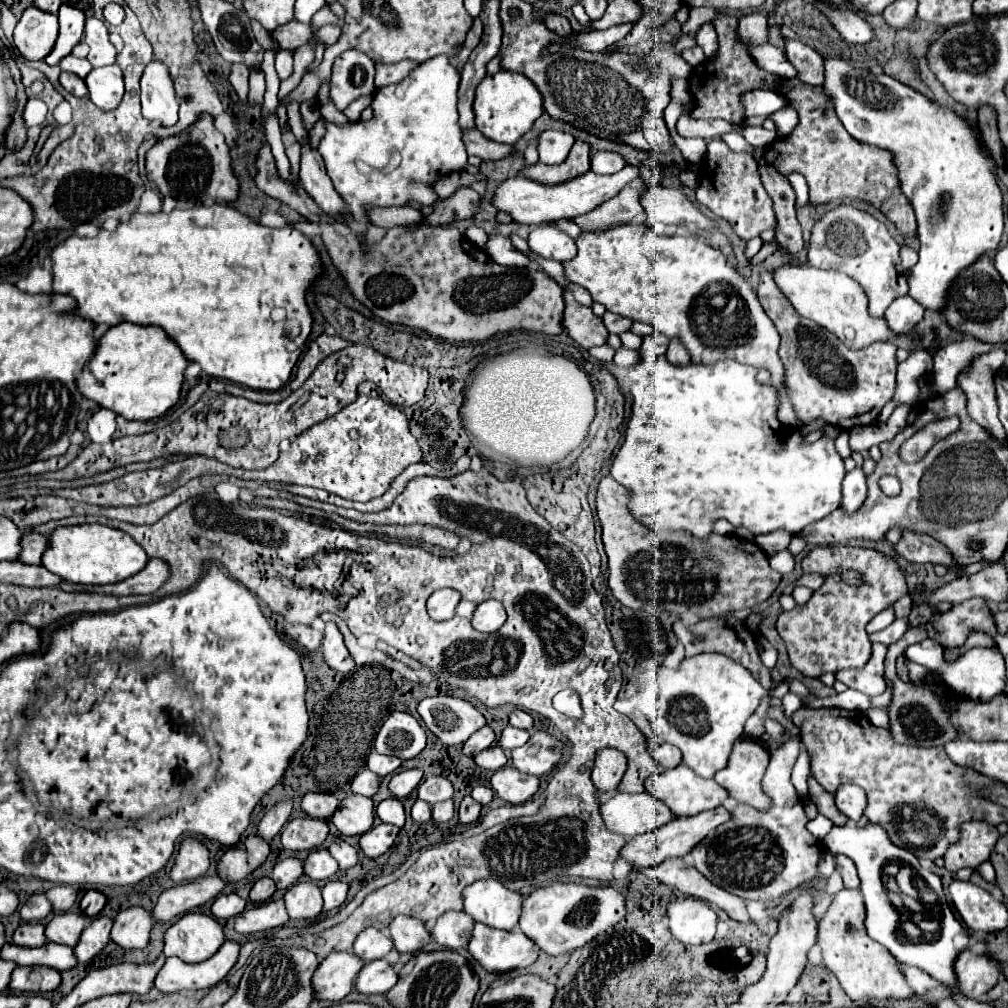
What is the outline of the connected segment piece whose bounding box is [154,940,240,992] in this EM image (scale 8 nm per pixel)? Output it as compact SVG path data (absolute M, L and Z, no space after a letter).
M226 940L222 948L202 964L186 964L178 958L168 958L164 968L158 972L154 986L162 992L176 992L176 990L198 990L210 988L218 984L236 964L240 952L240 944L234 940Z

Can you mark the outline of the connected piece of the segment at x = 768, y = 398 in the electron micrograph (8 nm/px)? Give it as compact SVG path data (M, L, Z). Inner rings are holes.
M660 332L644 336L642 346L640 346L640 362L628 370L628 376L630 376L630 382L632 382L630 390L632 390L632 396L634 396L634 404L632 404L632 416L630 416L628 430L626 430L626 440L620 446L618 456L614 458L612 468L610 468L610 476L616 482L620 482L622 486L630 488L630 504L628 506L630 506L630 512L636 520L644 522L654 532L688 530L698 538L706 538L712 532L712 522L716 518L726 518L732 526L740 524L740 526L748 528L754 536L768 534L768 532L778 530L778 528L786 528L792 534L796 534L804 526L828 516L830 512L834 512L840 506L840 498L842 498L840 486L842 486L842 480L846 476L846 470L844 470L842 458L834 450L834 440L820 438L814 444L804 444L802 436L798 432L790 432L790 436L786 436L788 432L784 430L784 426L776 418L778 394L770 384L758 384L754 380L756 372L758 372L756 368L740 364L736 360L720 360L720 362L710 364L710 366L704 366L704 364L674 366L674 364L668 364L668 360L666 360L666 336L662 336Z

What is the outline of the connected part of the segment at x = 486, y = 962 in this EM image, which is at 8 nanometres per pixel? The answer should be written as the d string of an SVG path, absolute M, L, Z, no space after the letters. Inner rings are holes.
M486 924L474 926L468 950L488 972L526 968L538 958L534 940L522 936L520 930L502 932L496 928L486 928Z

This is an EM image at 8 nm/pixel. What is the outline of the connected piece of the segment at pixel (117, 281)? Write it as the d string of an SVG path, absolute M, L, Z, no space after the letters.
M214 202L214 204L198 204L194 208L176 208L170 214L158 212L158 214L132 214L132 218L128 222L118 224L116 230L100 230L98 236L94 238L80 238L80 236L70 236L64 244L56 246L52 250L52 274L54 274L54 286L52 292L62 292L62 294L70 294L76 298L78 302L78 312L92 320L94 324L108 324L108 326L116 326L120 322L134 322L134 324L158 324L162 326L170 338L174 338L178 342L178 346L182 348L184 356L190 362L198 362L202 366L202 370L214 378L222 378L222 380L230 380L236 384L244 384L256 390L278 390L282 388L292 374L292 368L296 366L300 354L306 348L306 338L312 332L312 312L306 304L306 292L312 288L312 284L316 282L318 276L322 276L324 266L322 266L322 258L318 256L316 248L312 246L312 242L294 226L286 226L280 230L272 230L272 228L262 228L260 224L254 224L252 220L248 220L242 212L222 204L222 202Z

